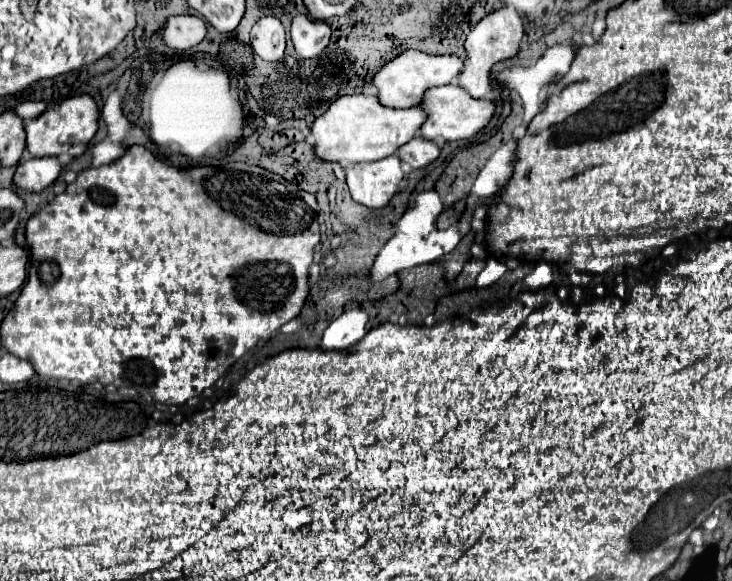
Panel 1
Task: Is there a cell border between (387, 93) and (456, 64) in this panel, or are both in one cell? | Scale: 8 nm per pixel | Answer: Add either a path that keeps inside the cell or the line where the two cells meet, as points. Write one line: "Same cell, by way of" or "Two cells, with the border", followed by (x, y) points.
Same cell, by way of (421, 72)

